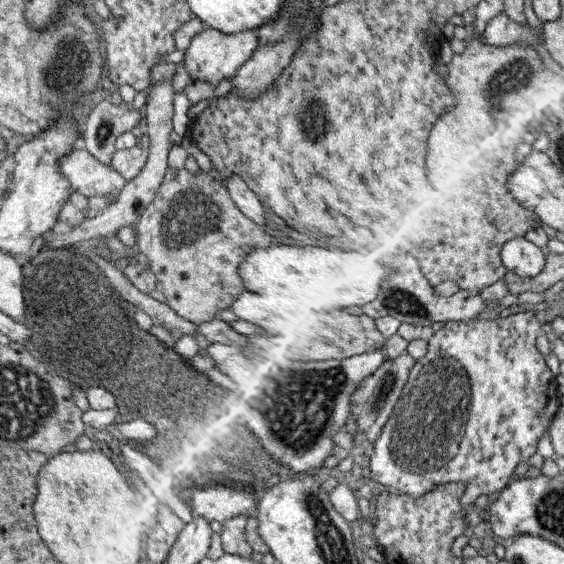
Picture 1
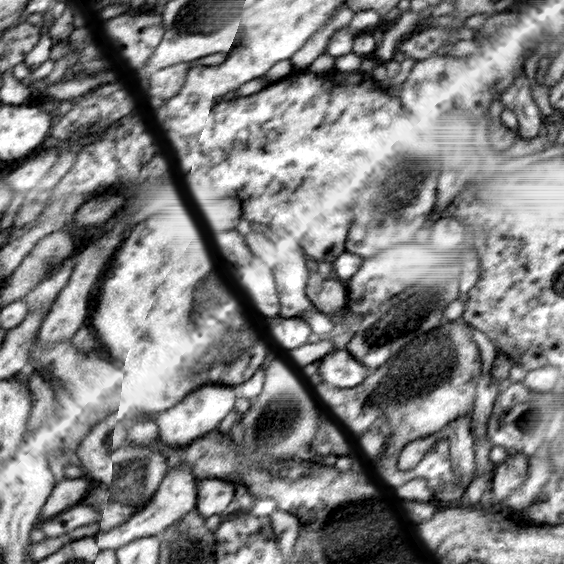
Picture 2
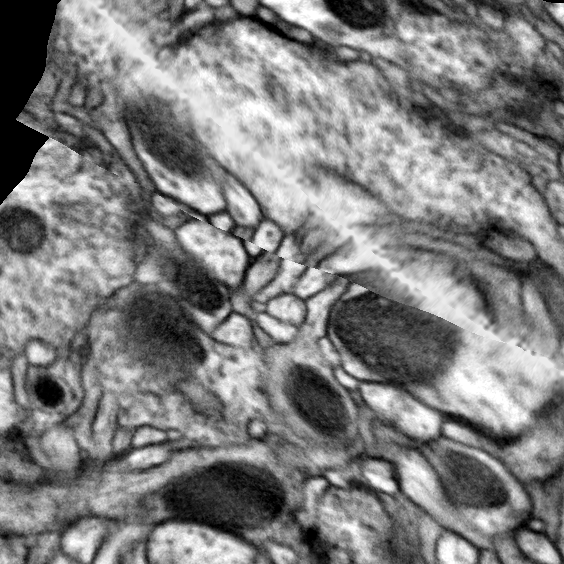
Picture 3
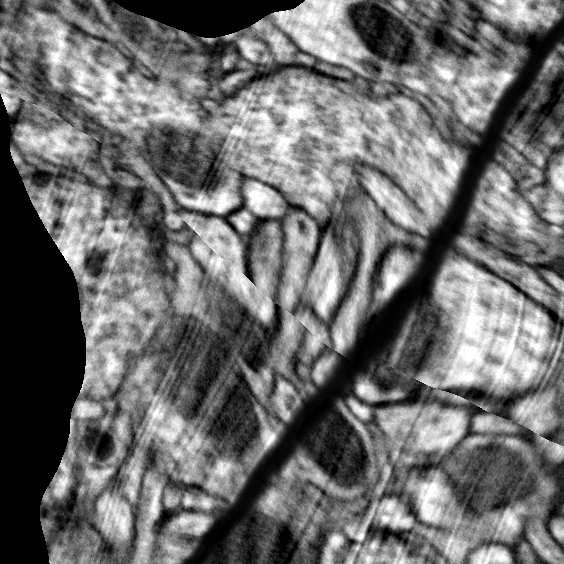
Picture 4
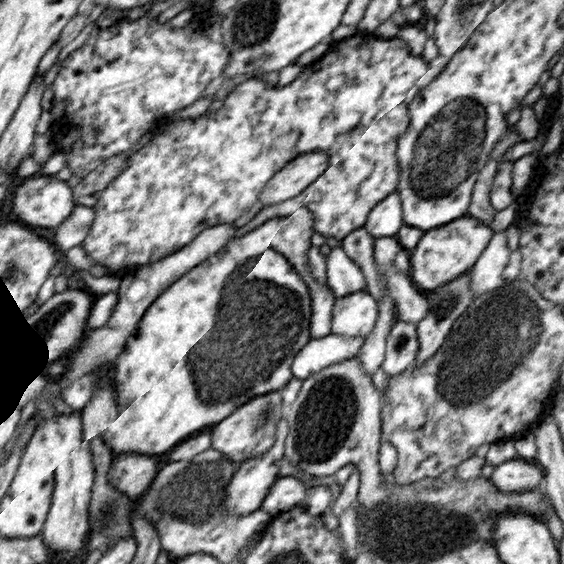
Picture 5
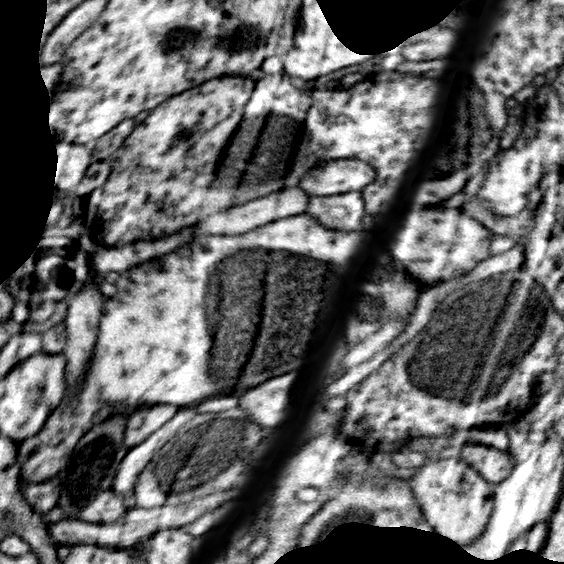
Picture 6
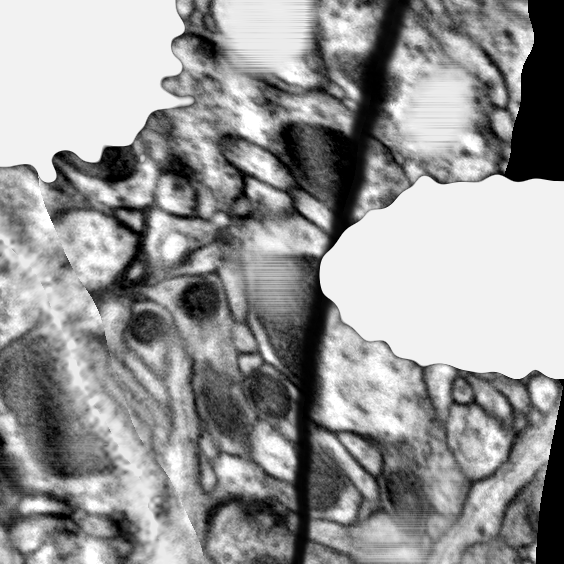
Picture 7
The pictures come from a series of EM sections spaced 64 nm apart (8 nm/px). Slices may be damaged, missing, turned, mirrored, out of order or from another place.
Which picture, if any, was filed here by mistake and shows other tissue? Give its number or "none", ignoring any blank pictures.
1

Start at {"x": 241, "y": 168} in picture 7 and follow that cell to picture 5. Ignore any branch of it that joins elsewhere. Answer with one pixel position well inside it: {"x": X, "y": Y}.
{"x": 295, "y": 175}

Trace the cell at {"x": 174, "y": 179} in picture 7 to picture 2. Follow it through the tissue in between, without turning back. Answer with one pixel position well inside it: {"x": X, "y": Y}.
{"x": 325, "y": 245}

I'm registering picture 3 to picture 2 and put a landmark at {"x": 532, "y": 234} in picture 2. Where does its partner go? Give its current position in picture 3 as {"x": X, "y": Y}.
{"x": 75, "y": 192}

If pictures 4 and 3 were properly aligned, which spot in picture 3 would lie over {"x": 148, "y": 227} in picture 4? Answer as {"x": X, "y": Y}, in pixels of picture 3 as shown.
{"x": 130, "y": 198}

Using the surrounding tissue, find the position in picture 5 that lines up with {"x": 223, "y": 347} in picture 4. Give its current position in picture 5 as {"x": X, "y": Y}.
{"x": 470, "y": 310}

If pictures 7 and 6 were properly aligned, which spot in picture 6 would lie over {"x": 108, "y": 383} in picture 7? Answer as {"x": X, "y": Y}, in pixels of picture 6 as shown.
{"x": 415, "y": 328}

